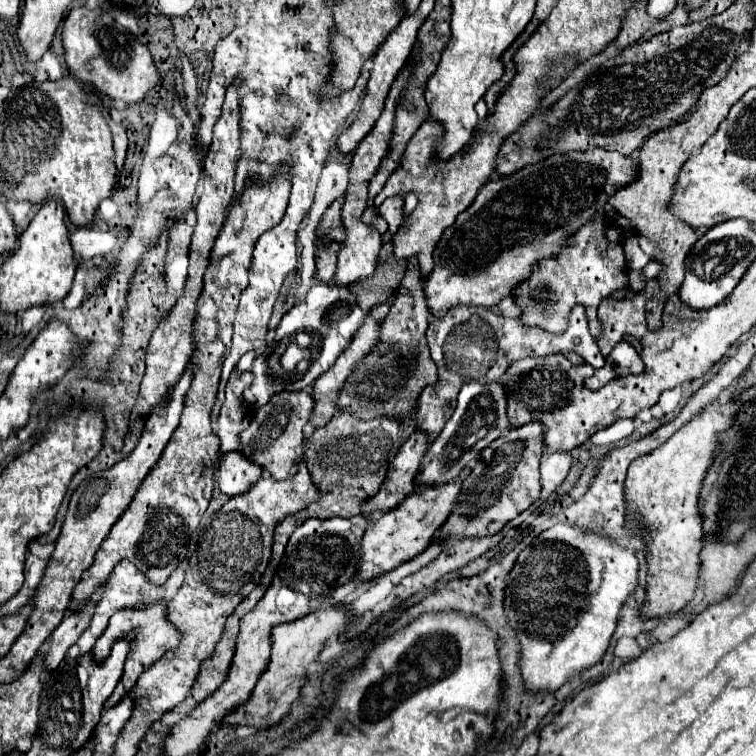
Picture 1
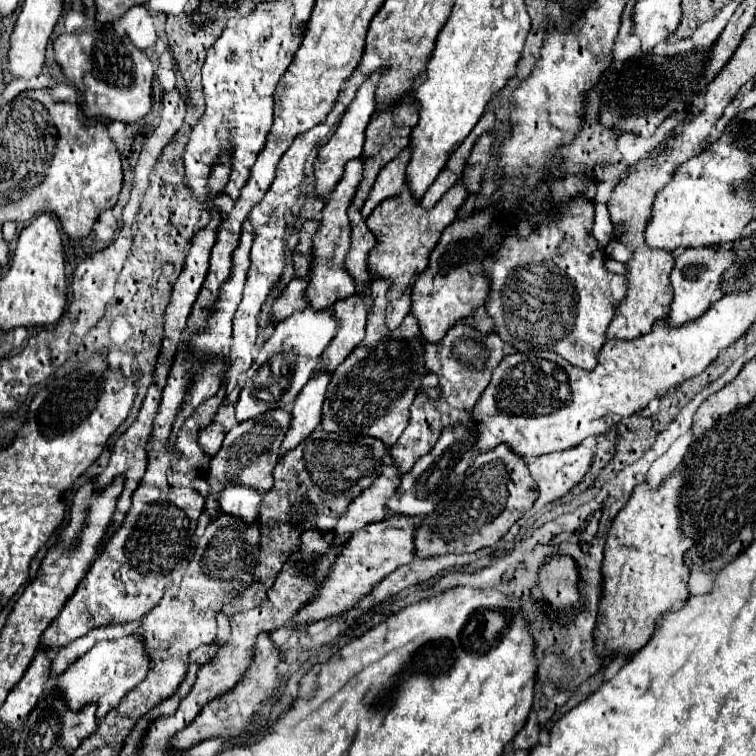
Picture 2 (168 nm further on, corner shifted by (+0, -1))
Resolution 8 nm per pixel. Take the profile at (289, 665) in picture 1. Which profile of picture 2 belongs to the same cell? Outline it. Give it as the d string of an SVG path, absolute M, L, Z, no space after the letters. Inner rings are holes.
M262 632L258 636L258 650L254 656L254 662L250 664L250 670L246 670L246 678L238 682L238 686L226 694L226 698L216 698L210 702L210 706L204 706L202 714L194 720L194 724L186 726L186 730L180 730L174 736L174 750L188 750L194 744L214 738L214 736L224 736L224 738L234 738L234 736L244 736L248 728L252 726L252 718L262 710L264 702L272 698L280 686L280 674L278 674L278 664L282 662L282 652L270 638L270 632Z

